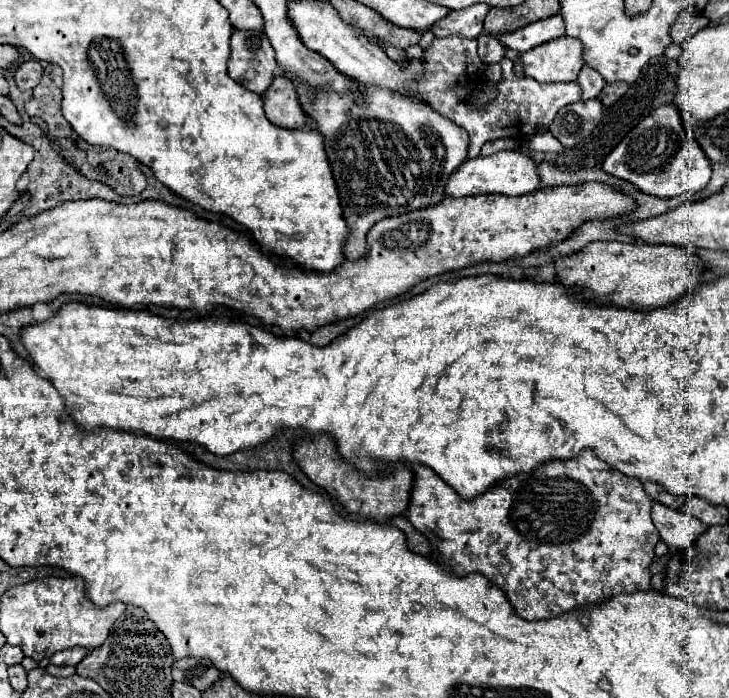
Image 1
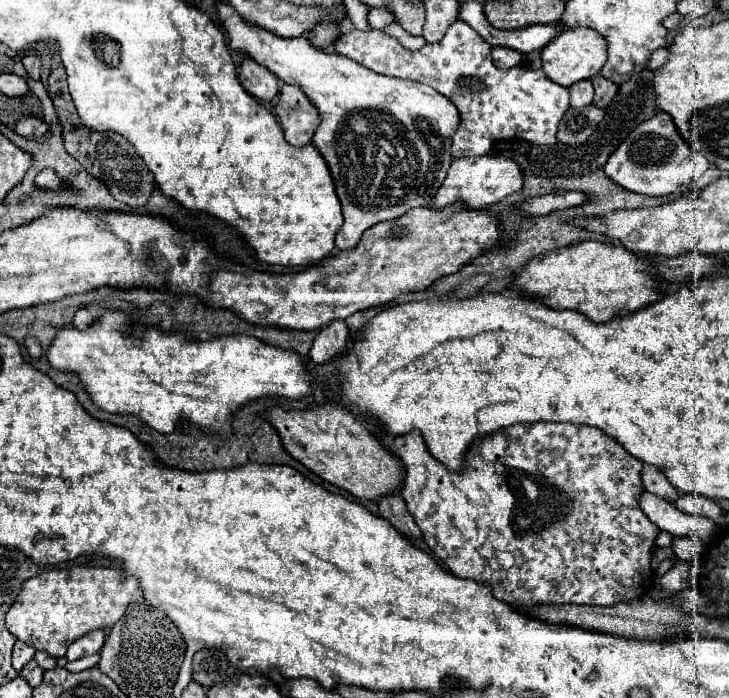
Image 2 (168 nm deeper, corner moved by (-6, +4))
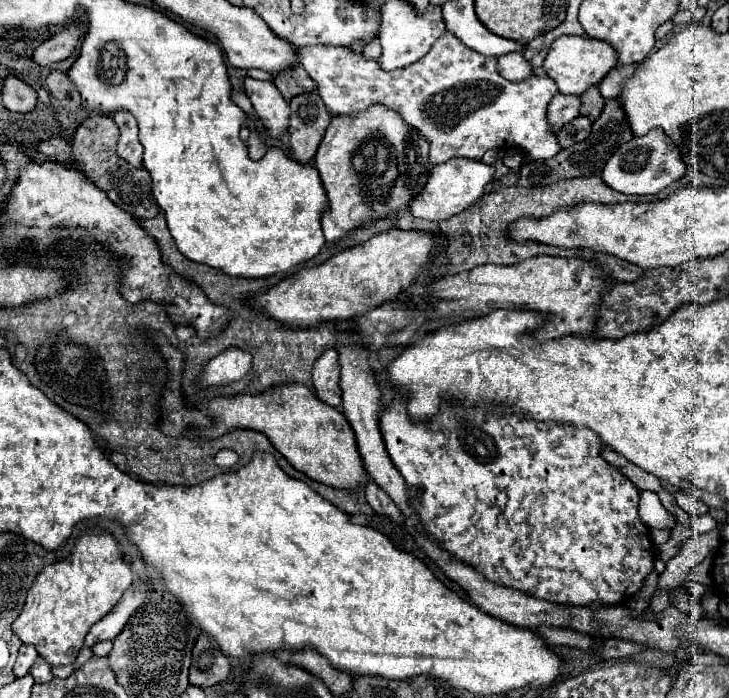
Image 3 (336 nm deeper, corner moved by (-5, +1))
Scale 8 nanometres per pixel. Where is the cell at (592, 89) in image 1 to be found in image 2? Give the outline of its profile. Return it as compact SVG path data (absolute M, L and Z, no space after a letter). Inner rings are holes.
M592 79L588 81L578 81L576 85L570 87L570 105L572 107L586 107L594 99L594 87Z

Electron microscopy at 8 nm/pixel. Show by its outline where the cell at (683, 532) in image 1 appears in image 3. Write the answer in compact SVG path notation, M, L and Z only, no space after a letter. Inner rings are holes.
M641 492L639 516L641 516L643 524L647 524L649 528L675 528L675 524L677 524L675 516L663 508L663 504L659 502L659 496L655 492Z

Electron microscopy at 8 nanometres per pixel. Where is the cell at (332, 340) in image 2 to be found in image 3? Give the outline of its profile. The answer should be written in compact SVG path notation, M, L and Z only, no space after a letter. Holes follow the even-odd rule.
M329 348L313 366L313 384L315 394L321 402L339 408L341 406L341 388L339 388L339 362L337 350Z

